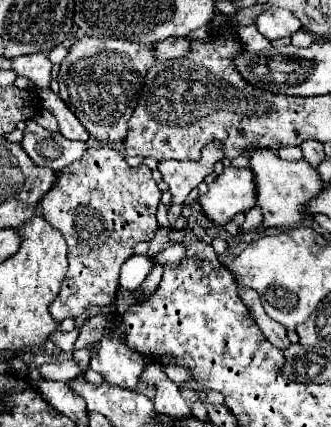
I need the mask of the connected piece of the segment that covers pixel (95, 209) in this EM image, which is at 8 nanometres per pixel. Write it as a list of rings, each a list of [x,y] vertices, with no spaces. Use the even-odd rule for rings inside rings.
[[[89,146],[83,156],[57,172],[57,182],[51,186],[51,192],[41,200],[43,218],[53,224],[67,240],[69,246],[69,268],[63,280],[59,296],[51,302],[53,320],[61,322],[65,318],[77,318],[85,312],[89,304],[111,304],[119,288],[119,270],[121,264],[133,254],[133,246],[139,242],[149,242],[157,232],[157,206],[161,192],[151,176],[151,170],[141,164],[137,168],[129,166],[117,148],[107,146]]]

